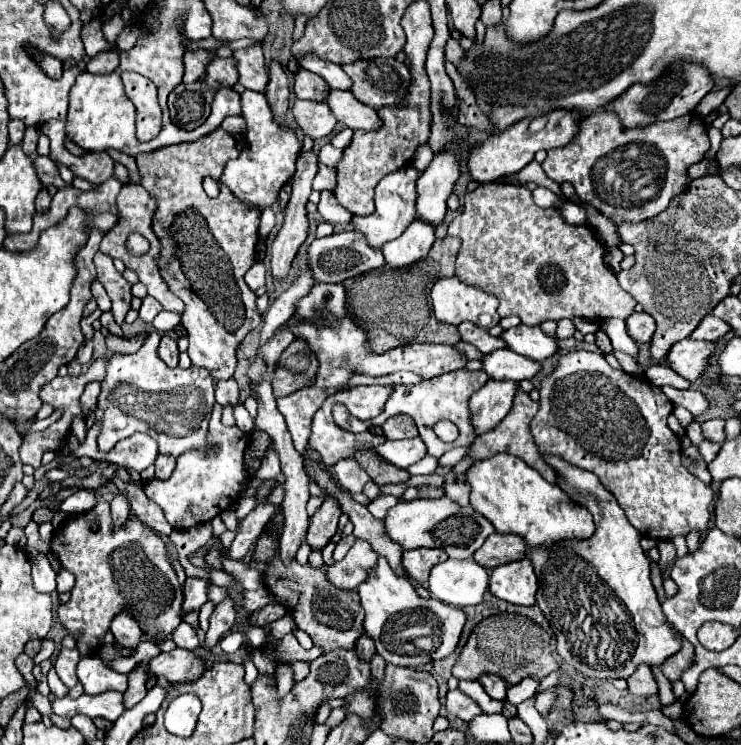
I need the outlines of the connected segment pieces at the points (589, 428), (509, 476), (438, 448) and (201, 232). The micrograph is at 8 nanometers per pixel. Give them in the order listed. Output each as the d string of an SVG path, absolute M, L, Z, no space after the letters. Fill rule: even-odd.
M571 350L559 356L553 372L541 380L539 392L541 408L531 422L531 432L539 452L557 454L567 462L597 474L603 486L615 494L619 506L641 536L673 540L675 536L687 536L691 530L709 530L711 506L715 500L713 488L681 464L681 438L667 426L673 404L661 388L651 386L643 376L631 376L623 370L611 368L603 354Z
M495 454L493 458L475 462L467 470L465 478L471 488L471 506L481 516L485 516L495 526L497 532L523 536L529 548L539 546L539 544L551 544L563 538L589 538L595 532L593 518L585 508L575 506L557 484L549 484L545 478L541 478L537 470L533 470L529 464L525 464L521 458L515 458L513 454Z
M457 370L457 372L449 372L449 374L443 374L443 376L437 376L437 378L431 378L431 380L424 380L415 385L395 384L393 394L389 396L383 412L377 418L359 420L359 418L354 418L345 406L341 404L333 407L333 418L335 423L343 430L360 433L367 430L367 428L371 428L371 426L381 426L391 416L407 414L407 416L411 416L415 420L417 430L419 430L419 436L421 436L421 440L427 446L427 454L433 456L433 458L441 458L447 450L453 450L457 446L471 446L473 440L477 438L477 434L473 432L473 426L469 422L469 398L471 398L473 392L481 390L481 386L485 386L487 380L489 380L489 376L485 372ZM439 420L451 420L453 424L457 424L459 438L455 442L449 442L447 444L447 442L439 440L439 436L433 432L433 428L435 428L435 424Z
M217 128L215 132L203 136L201 140L165 146L165 148L135 156L139 176L141 176L141 186L149 194L153 194L153 198L157 200L157 210L153 218L153 232L157 234L161 242L157 266L169 290L185 302L181 326L187 330L187 338L189 338L187 354L195 366L207 368L215 380L227 380L233 376L235 366L237 366L235 352L241 340L249 334L249 330L257 328L263 320L255 306L257 296L255 292L249 290L249 286L243 280L245 272L253 266L253 260L255 260L261 212L251 210L251 206L245 206L245 202L237 202L237 198L229 194L229 188L225 184L221 184L221 192L217 198L209 198L201 186L205 176L213 176L215 180L219 180L225 170L225 162L237 158L237 154L241 152L237 150L235 138L223 128Z

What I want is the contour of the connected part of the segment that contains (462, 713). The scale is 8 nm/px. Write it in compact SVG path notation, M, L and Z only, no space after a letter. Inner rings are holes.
M459 688L457 690L449 690L447 692L447 700L445 700L445 708L451 716L457 716L465 722L469 722L473 716L481 714L481 708L475 700L471 700L467 694L463 694Z

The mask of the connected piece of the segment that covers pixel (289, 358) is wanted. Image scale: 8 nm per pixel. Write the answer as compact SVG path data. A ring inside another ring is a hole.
M293 340L285 352L281 354L275 378L273 378L273 394L275 398L289 396L315 380L317 358L309 350L309 346L301 340Z

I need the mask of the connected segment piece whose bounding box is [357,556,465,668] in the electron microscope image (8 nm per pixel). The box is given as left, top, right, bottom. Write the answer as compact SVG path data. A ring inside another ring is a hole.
M379 556L379 562L367 574L367 580L357 586L357 594L365 610L365 634L375 642L377 654L381 654L387 664L415 668L441 660L455 650L465 626L463 610L435 598L421 598L409 578L399 576L389 566L387 558Z

